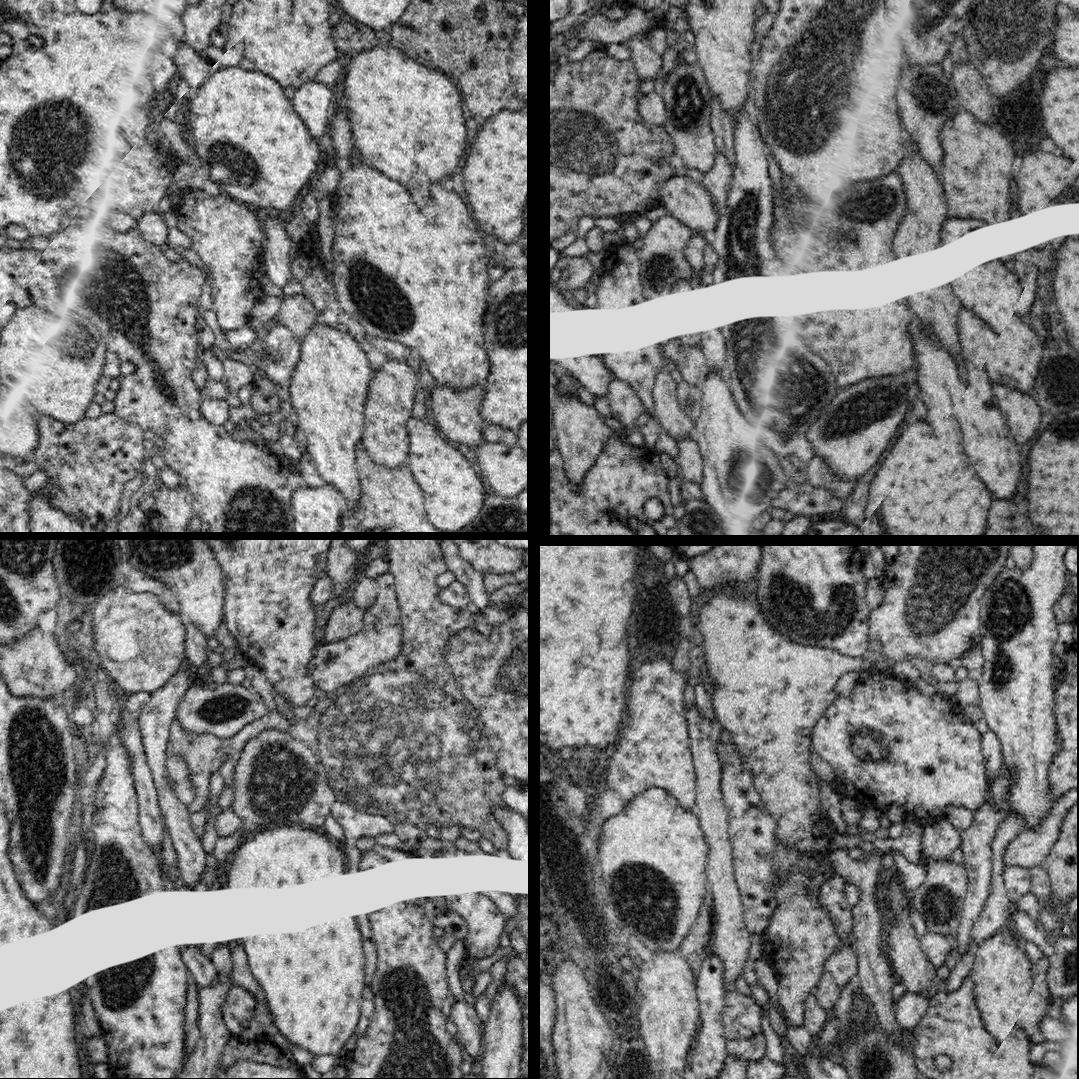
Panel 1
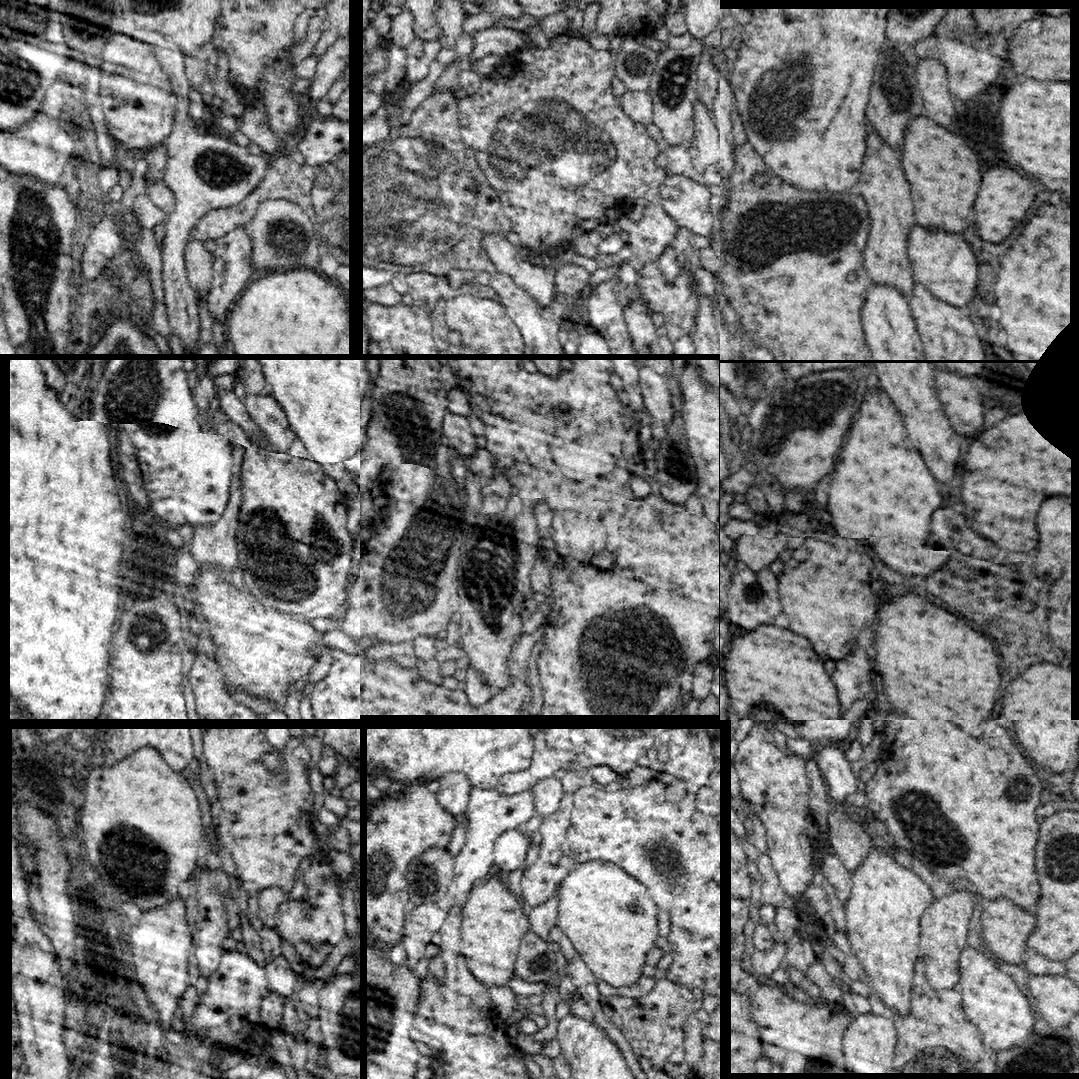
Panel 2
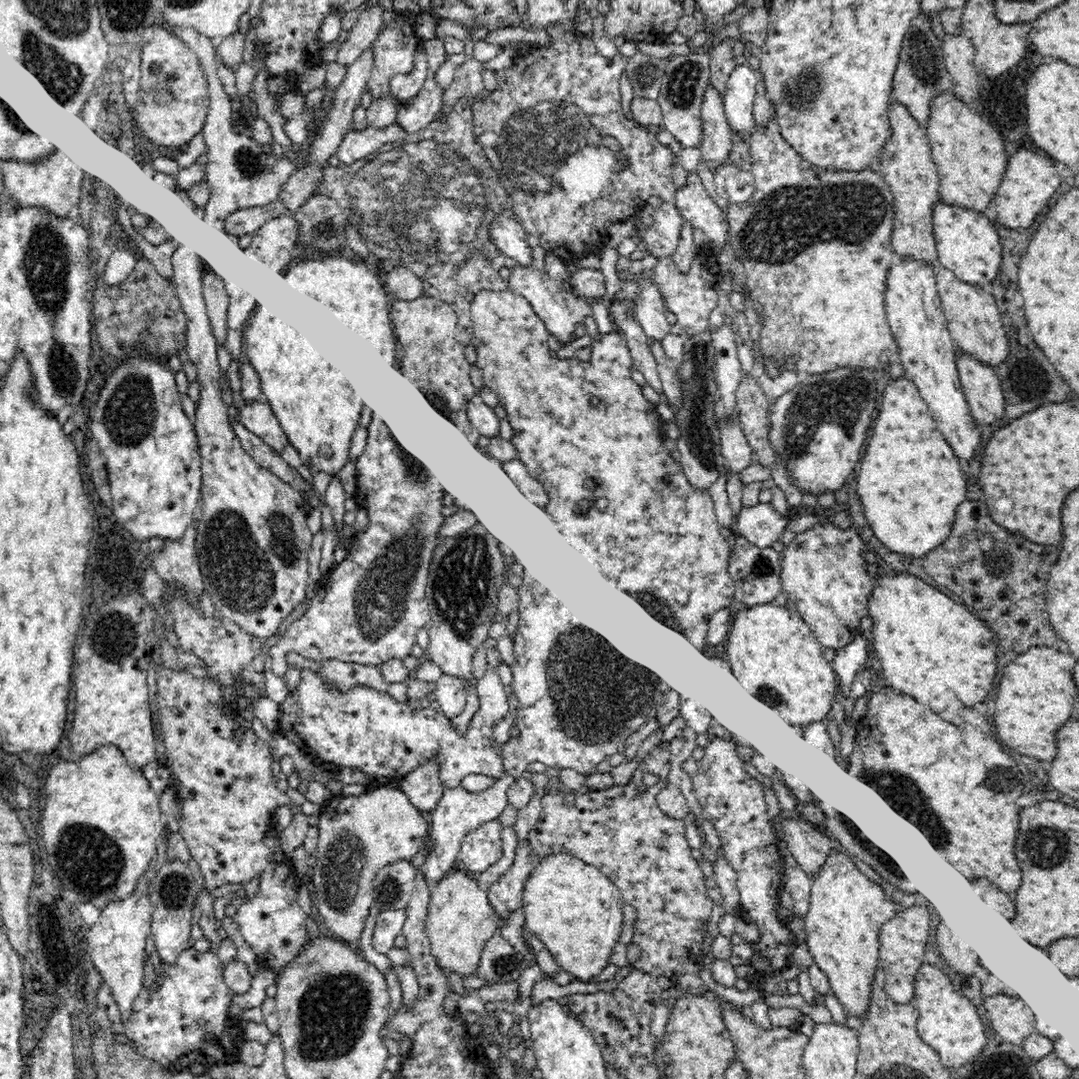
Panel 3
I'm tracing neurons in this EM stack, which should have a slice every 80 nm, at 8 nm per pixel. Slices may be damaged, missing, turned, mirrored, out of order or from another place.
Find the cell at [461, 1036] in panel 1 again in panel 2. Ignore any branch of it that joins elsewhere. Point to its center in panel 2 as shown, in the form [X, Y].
[456, 428]

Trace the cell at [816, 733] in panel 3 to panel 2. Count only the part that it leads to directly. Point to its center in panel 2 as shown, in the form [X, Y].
[840, 783]

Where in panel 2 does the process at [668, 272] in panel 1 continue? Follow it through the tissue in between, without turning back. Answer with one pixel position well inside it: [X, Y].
[657, 230]

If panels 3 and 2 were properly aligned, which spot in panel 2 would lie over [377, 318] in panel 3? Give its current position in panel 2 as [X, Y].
[339, 324]

